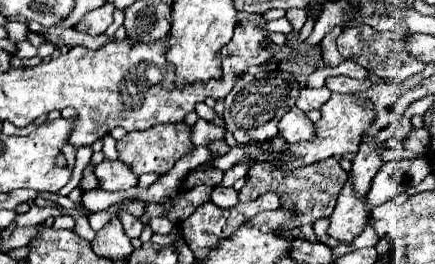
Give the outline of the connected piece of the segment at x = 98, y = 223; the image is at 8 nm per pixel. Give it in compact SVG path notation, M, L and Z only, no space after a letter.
M114 208L114 210L104 210L104 212L96 212L96 214L90 214L90 218L88 218L88 222L90 222L90 228L94 230L94 232L98 232L98 230L102 230L114 216L118 216L120 214L120 208Z

